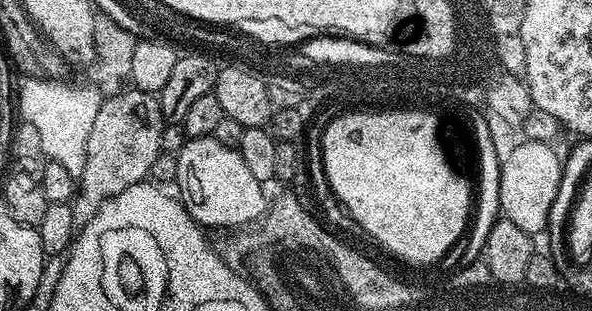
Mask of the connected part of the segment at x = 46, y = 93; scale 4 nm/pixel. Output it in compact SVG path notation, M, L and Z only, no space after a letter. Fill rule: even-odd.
M29 77L23 78L21 80L22 88L17 88L16 91L16 111L20 116L21 122L31 123L40 133L40 145L44 145L44 153L46 154L47 160L51 163L59 163L64 165L64 169L68 169L68 173L72 173L75 177L81 176L82 170L84 169L84 157L86 156L86 146L88 145L88 132L92 130L92 121L96 121L96 113L100 109L104 95L93 85L86 85L86 87L76 87L72 83L62 83L66 81L59 81L57 78L51 77L48 79L32 79Z

